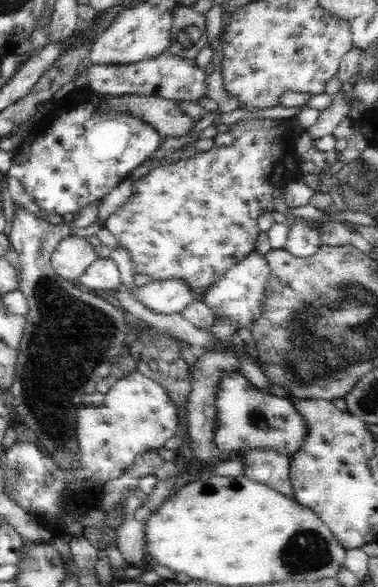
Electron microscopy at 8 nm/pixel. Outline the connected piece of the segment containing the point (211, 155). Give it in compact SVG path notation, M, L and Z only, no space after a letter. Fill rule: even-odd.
M254 119L252 121L248 122L236 122L236 124L232 124L230 128L230 132L233 135L234 143L231 147L214 147L213 149L210 149L209 151L206 151L205 153L198 153L195 157L192 157L191 159L187 158L186 155L183 157L183 159L180 159L177 163L170 162L168 158L164 158L164 160L160 160L160 165L157 169L154 169L153 171L150 171L146 177L143 179L140 179L139 181L133 182L133 193L131 197L120 207L114 211L113 214L111 214L106 220L105 223L102 225L103 227L107 228L110 231L110 234L114 236L117 240L118 244L118 251L123 252L126 250L130 256L132 256L132 262L133 264L133 270L135 274L146 274L148 276L148 280L152 282L162 282L167 281L168 279L178 279L178 281L184 283L186 285L186 289L192 293L193 299L200 299L204 300L205 294L223 277L226 276L226 273L229 273L232 269L236 268L238 264L244 262L246 259L250 258L250 254L256 252L254 248L254 244L256 244L256 238L258 238L258 234L260 232L259 228L257 227L257 217L259 216L259 213L264 207L267 207L272 212L272 205L270 205L270 192L274 191L277 187L280 190L280 193L283 192L285 185L288 182L291 182L294 180L294 178L300 178L302 176L300 170L297 170L296 168L296 157L294 157L294 148L295 144L294 141L292 141L292 137L290 137L290 133L286 134L286 127L284 127L284 124L286 124L287 120L283 119Z

